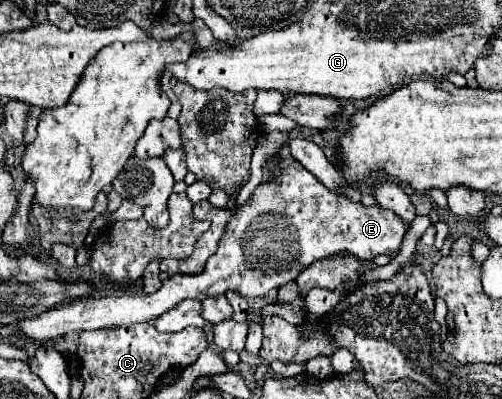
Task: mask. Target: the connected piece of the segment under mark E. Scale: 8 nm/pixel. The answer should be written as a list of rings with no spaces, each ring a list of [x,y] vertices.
[[[291,155],[281,157],[279,163],[281,175],[263,181],[253,191],[251,199],[231,217],[217,253],[207,261],[205,273],[173,275],[153,295],[113,295],[65,303],[35,319],[21,321],[17,327],[27,337],[47,341],[75,331],[135,325],[157,319],[183,299],[203,301],[205,297],[225,295],[227,291],[235,291],[247,299],[263,297],[271,289],[279,289],[281,285],[295,281],[295,277],[313,261],[341,251],[349,251],[361,259],[397,255],[407,225],[395,213],[377,205],[365,207],[363,203],[353,203],[351,199],[333,193]]]

